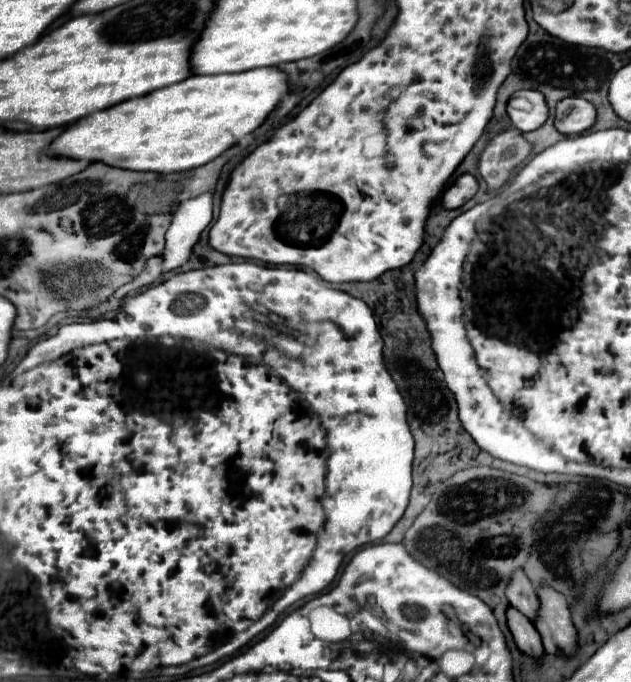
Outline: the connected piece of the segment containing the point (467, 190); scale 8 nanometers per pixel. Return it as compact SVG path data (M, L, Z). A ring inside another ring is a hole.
M461 175L457 177L441 195L441 207L443 209L457 209L465 201L469 201L477 191L477 181L473 175Z

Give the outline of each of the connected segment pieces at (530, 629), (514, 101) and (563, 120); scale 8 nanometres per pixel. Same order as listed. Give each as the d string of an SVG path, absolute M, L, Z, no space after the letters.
M511 607L507 611L507 617L509 617L509 629L515 637L515 643L517 647L529 655L529 657L537 657L541 659L545 655L545 649L541 645L541 637L535 629L535 625L531 621L527 621L527 617L523 617L515 607Z
M517 91L507 103L507 115L521 133L535 131L547 119L545 97L539 91Z
M581 97L563 99L555 107L555 127L563 135L583 133L593 125L593 121L595 121L595 107Z

